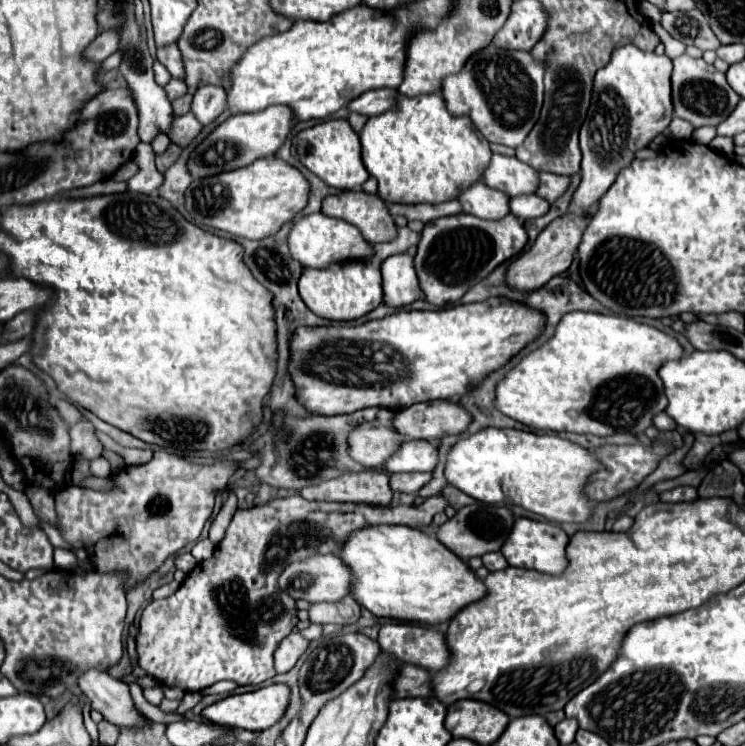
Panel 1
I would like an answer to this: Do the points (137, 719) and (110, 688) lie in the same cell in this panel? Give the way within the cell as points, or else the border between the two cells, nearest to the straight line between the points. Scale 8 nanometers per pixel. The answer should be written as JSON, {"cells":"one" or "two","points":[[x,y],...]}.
{"cells":"one","points":[[131,717]]}

